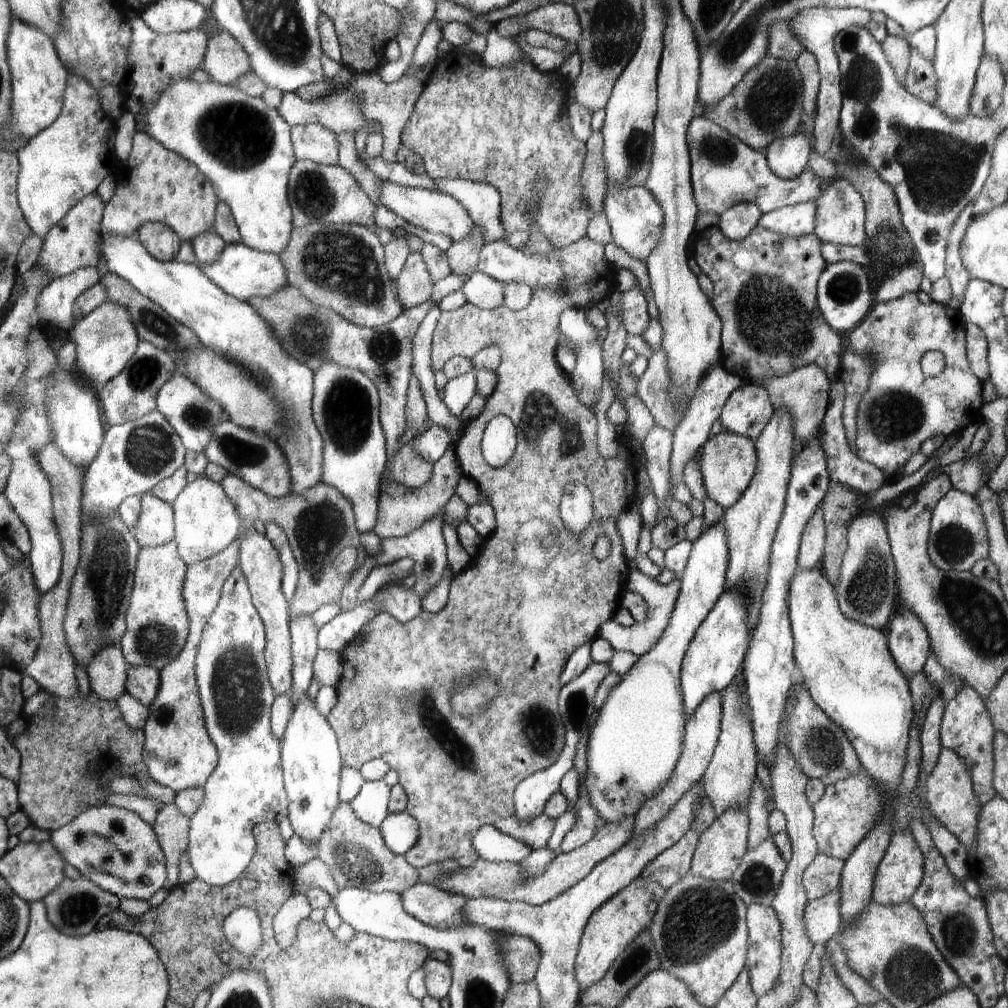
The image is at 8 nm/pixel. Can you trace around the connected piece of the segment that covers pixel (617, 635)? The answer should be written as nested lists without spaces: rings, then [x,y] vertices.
[[[635,569],[629,573],[627,589],[645,599],[648,605],[646,619],[642,622],[635,622],[629,627],[622,626],[613,620],[607,620],[606,623],[602,624],[599,635],[604,637],[615,651],[628,651],[636,654],[636,656],[642,656],[652,650],[668,626],[681,589],[680,579],[675,578],[670,583],[663,585],[658,583],[656,579],[650,578]]]

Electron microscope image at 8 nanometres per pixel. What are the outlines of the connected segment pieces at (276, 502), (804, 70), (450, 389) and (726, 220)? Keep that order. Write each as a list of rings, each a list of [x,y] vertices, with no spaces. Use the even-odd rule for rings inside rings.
[[[230,473],[220,483],[227,495],[235,501],[244,523],[250,524],[256,518],[260,518],[264,524],[275,520],[287,532],[298,571],[295,595],[288,601],[290,622],[297,616],[311,615],[323,605],[338,605],[342,602],[345,589],[351,584],[353,576],[364,568],[370,558],[362,534],[355,524],[351,501],[343,493],[322,482],[304,496],[290,494],[273,499]]]
[[[804,49],[795,60],[803,84],[803,116],[804,123],[808,122],[808,128],[812,128],[815,116],[819,84],[821,81],[816,57]],[[808,118],[808,120],[805,120]]]
[[[470,371],[450,379],[444,388],[442,400],[454,416],[460,417],[462,410],[468,406],[472,396],[477,393],[477,378]]]
[[[740,203],[724,212],[717,226],[731,241],[743,241],[758,226],[762,216],[762,209],[756,204]]]

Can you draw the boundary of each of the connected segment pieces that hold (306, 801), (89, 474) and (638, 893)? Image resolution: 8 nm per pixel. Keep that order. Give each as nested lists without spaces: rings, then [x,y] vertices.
[[[302,695],[293,708],[290,722],[279,740],[283,747],[283,771],[286,781],[287,799],[290,801],[288,807],[288,818],[291,822],[294,834],[298,835],[306,844],[318,843],[319,838],[326,826],[329,825],[331,816],[339,806],[340,783],[342,783],[342,762],[340,761],[340,750],[336,733],[318,709],[314,701],[308,695]]]
[[[157,408],[139,419],[109,426],[98,456],[85,469],[82,479],[82,525],[100,522],[116,514],[120,504],[130,495],[140,497],[152,492],[160,482],[184,466],[187,451],[176,428]]]
[[[692,828],[678,843],[658,854],[652,862],[648,862],[628,887],[623,888],[618,895],[594,912],[583,932],[575,964],[575,975],[584,991],[602,980],[616,957],[648,929],[654,920],[661,898],[673,884],[689,873],[698,841],[698,832]]]

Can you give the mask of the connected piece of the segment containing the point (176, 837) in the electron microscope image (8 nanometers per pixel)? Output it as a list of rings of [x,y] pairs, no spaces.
[[[164,805],[158,809],[152,825],[158,842],[165,854],[168,868],[168,886],[171,889],[179,882],[179,860],[189,843],[189,818],[176,805]]]

